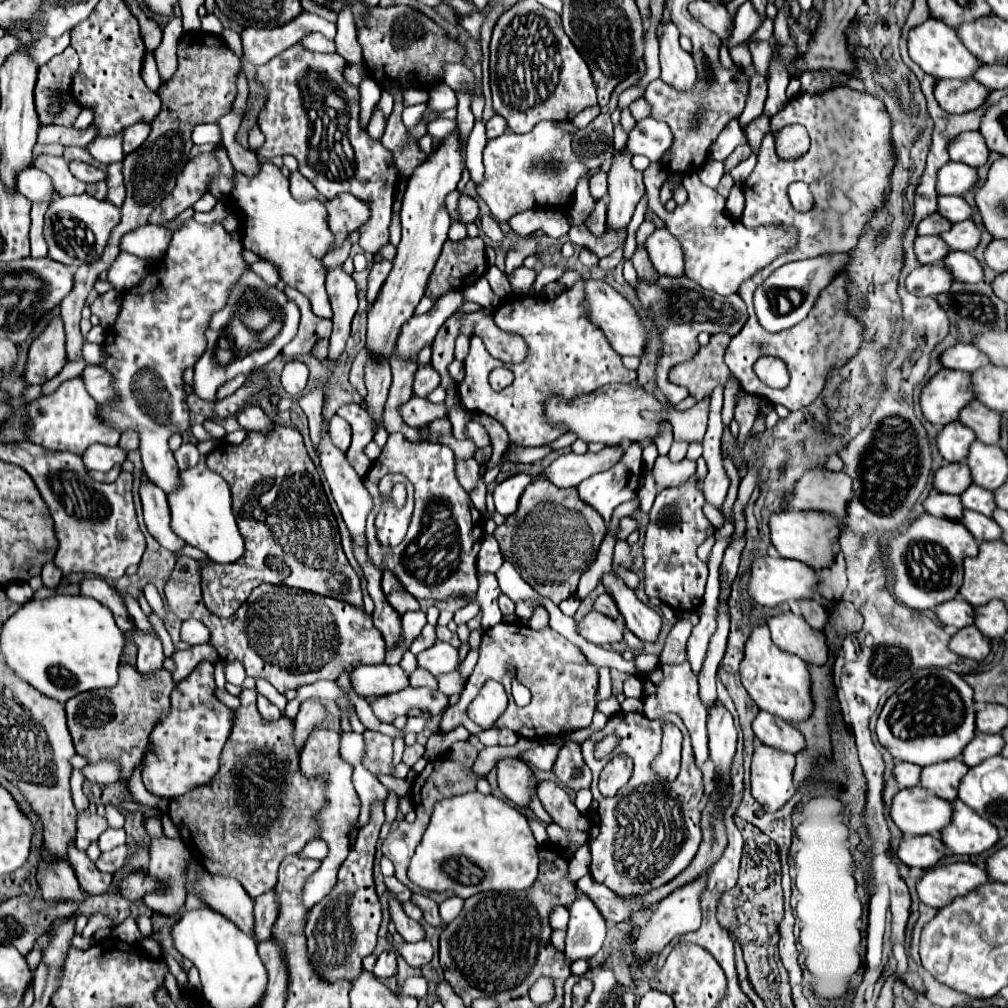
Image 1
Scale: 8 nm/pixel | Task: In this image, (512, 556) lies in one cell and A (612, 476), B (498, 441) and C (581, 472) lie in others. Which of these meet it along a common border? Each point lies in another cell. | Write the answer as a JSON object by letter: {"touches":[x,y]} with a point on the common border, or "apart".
{"A":{"touches":[591,505]},"B":"apart","C":{"touches":[555,484]}}

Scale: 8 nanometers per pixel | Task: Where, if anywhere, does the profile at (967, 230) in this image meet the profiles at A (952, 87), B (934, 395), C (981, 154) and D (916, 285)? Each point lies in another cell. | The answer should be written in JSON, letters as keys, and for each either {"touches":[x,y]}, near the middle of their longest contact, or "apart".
{"A":"apart","B":"apart","C":"apart","D":"apart"}

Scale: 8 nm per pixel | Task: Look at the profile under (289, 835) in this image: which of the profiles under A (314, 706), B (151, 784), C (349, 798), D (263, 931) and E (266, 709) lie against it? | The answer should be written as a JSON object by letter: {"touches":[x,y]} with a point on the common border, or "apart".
{"A":{"touches":[292,738]},"B":{"touches":[218,762]},"C":{"touches":[323,791]},"D":{"touches":[264,892]},"E":{"touches":[259,712]}}

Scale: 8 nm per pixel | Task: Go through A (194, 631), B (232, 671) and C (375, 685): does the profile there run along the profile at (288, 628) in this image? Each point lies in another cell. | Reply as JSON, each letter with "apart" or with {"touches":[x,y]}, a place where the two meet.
{"A":{"touches":[204,626]},"B":{"touches":[236,661]},"C":{"touches":[371,664]}}

